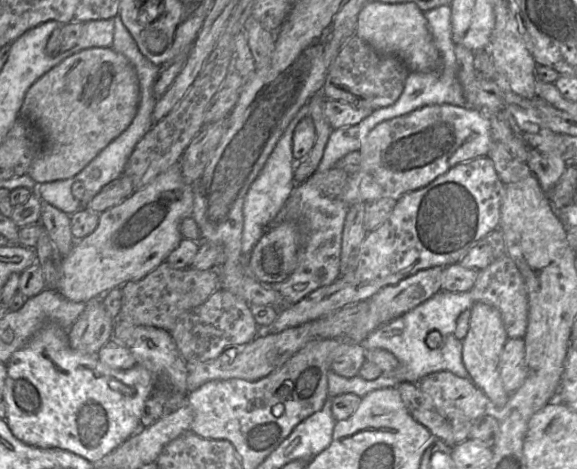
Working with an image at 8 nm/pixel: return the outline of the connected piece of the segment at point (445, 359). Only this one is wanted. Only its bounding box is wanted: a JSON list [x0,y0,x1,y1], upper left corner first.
[362,290,475,383]

